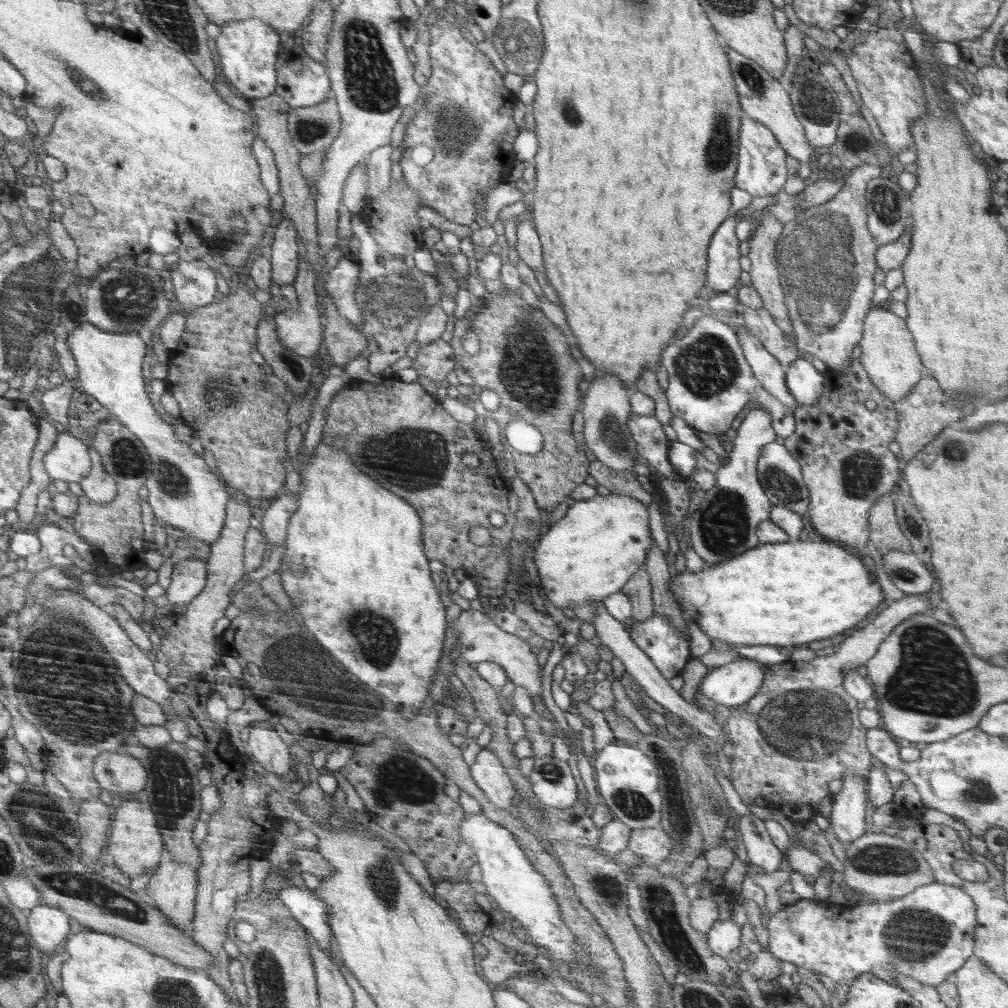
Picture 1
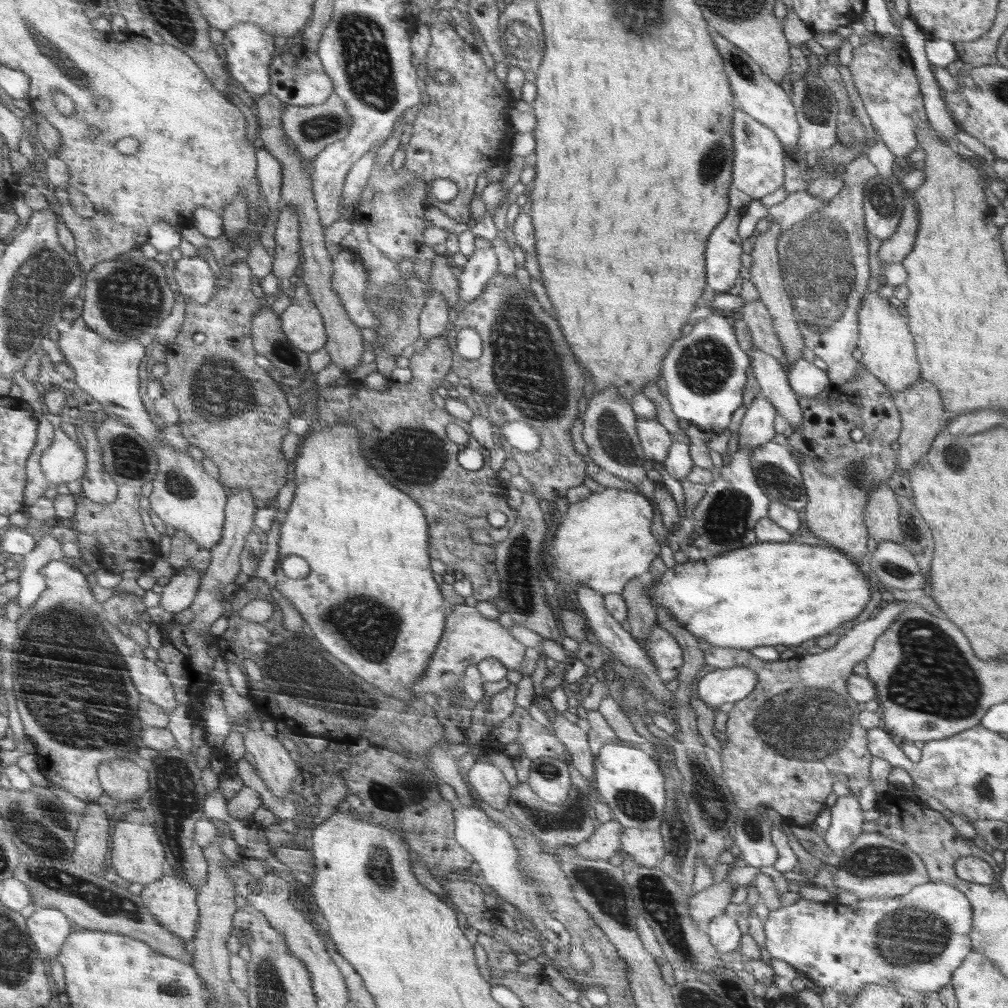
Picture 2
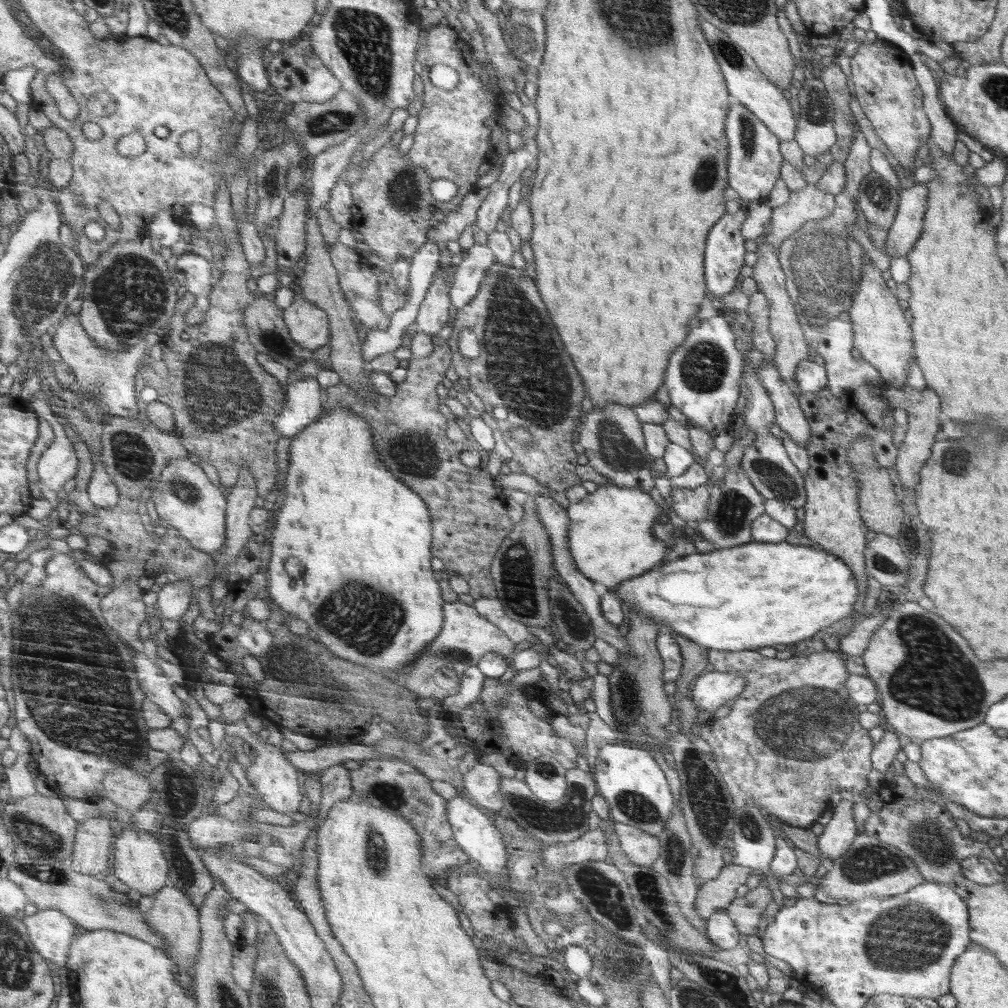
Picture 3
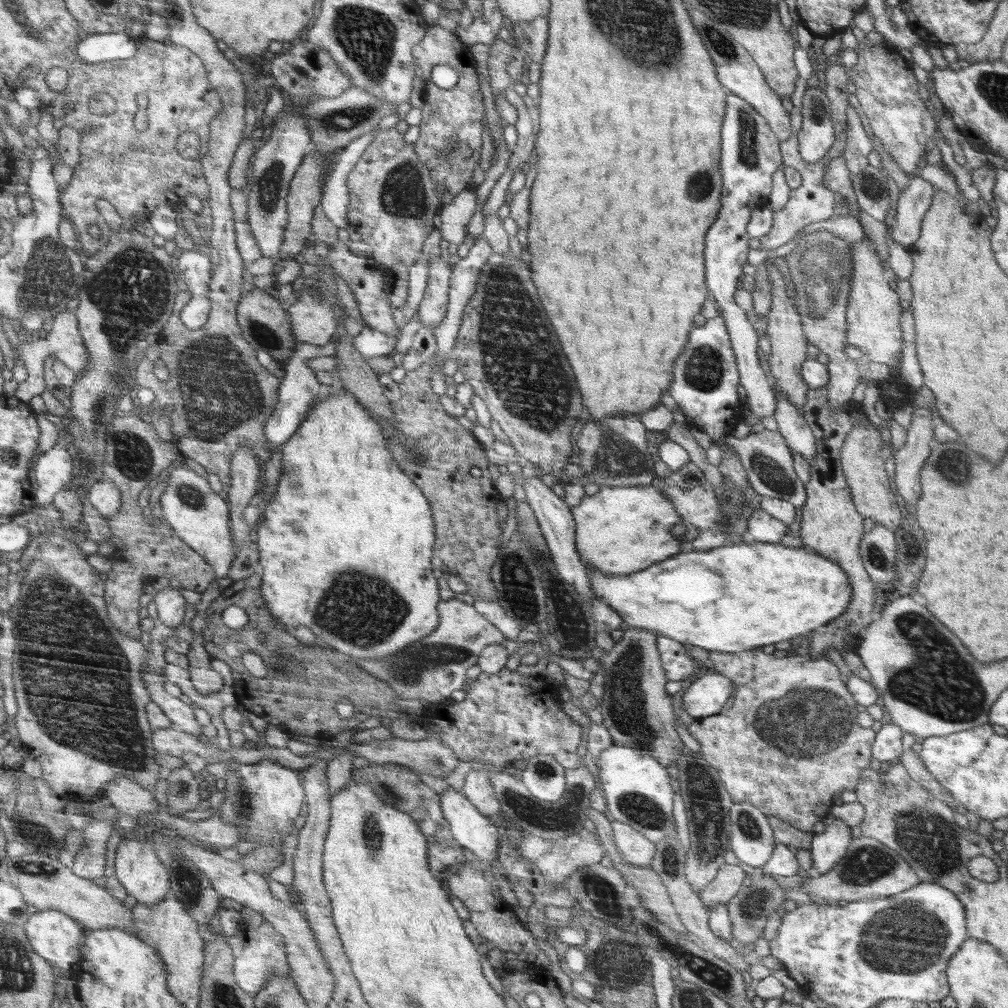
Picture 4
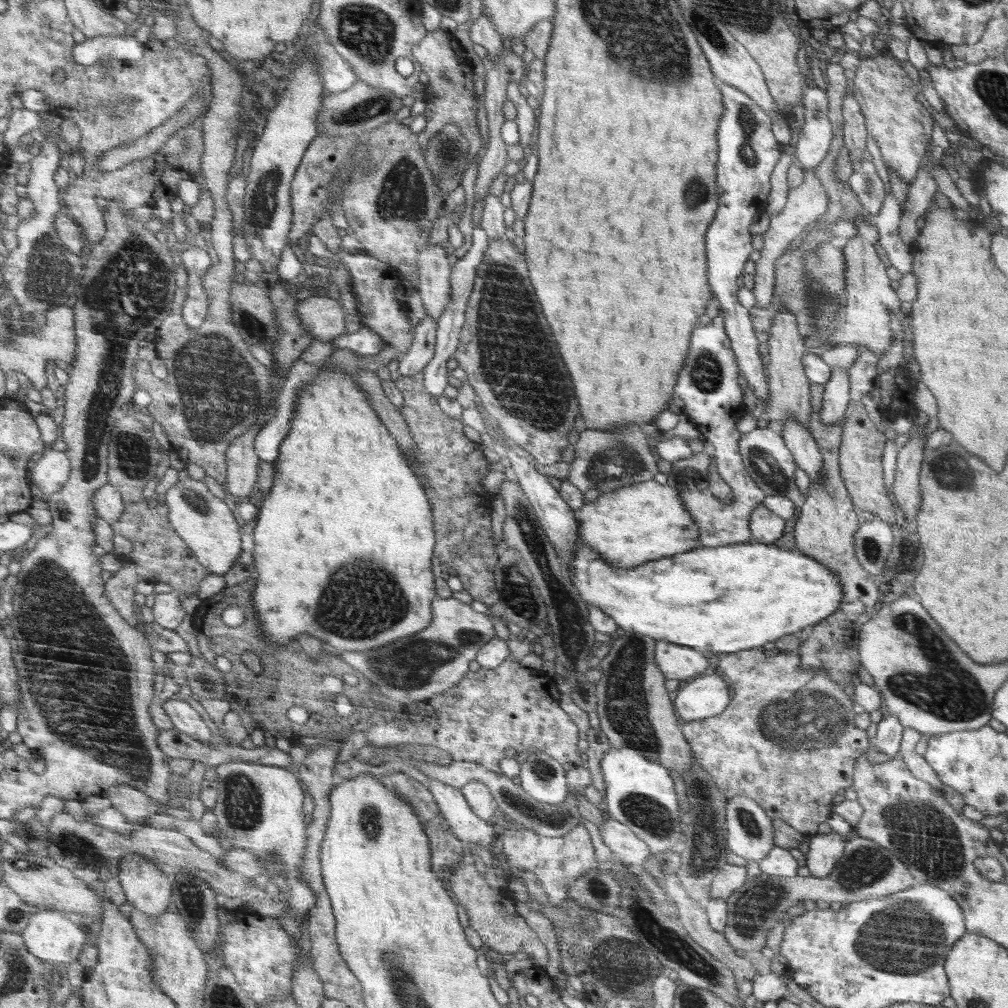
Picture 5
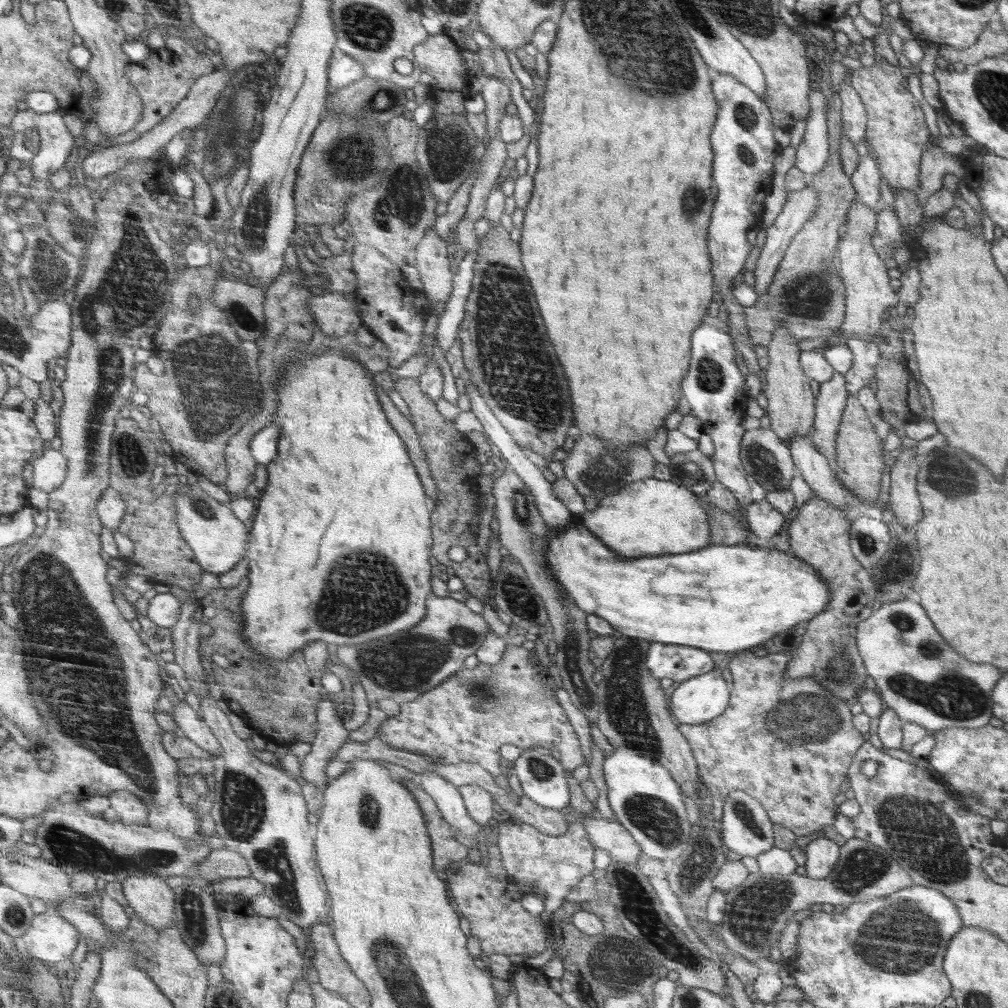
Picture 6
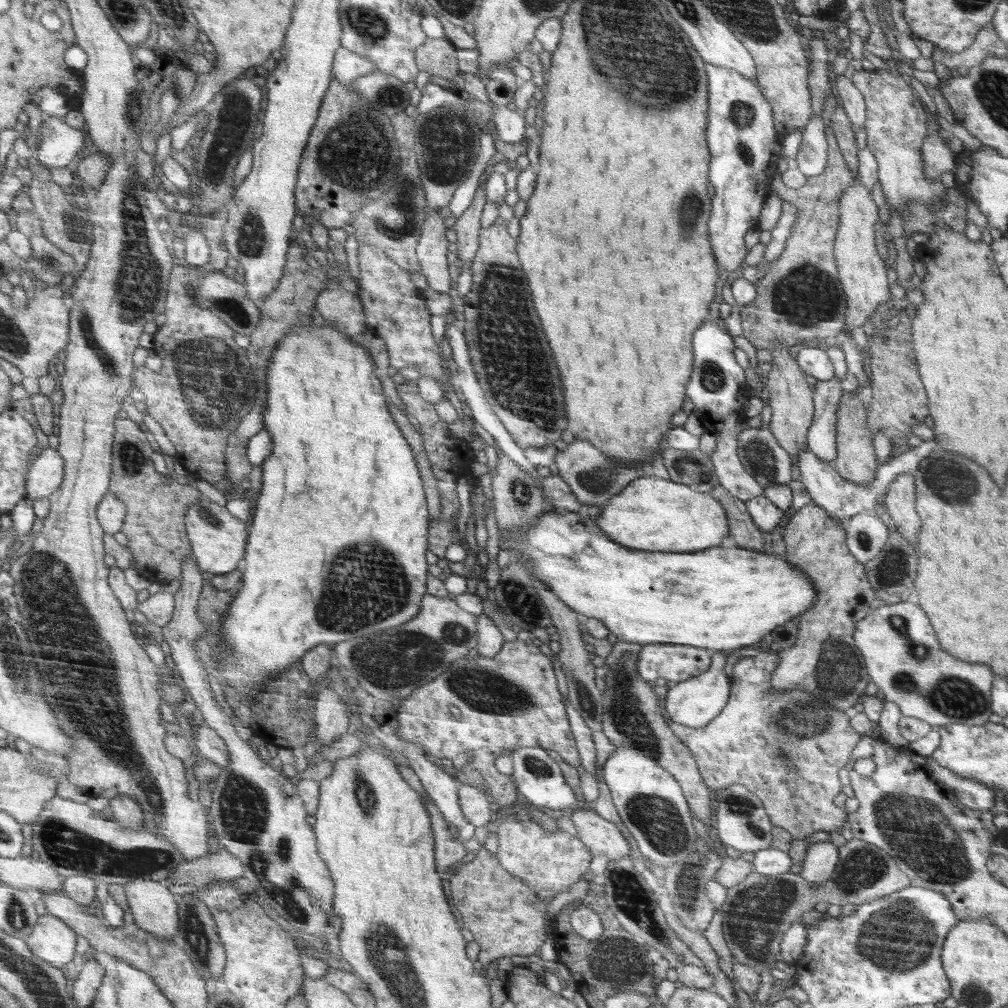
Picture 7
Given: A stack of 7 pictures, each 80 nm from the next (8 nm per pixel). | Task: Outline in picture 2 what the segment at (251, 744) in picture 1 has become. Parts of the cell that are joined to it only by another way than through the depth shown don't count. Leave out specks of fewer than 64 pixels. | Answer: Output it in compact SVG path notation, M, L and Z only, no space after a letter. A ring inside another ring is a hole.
M250 732L243 738L248 757L256 768L256 774L262 778L268 790L286 797L292 791L291 783L300 768L296 768L291 752L284 750L278 736L270 736L266 732Z

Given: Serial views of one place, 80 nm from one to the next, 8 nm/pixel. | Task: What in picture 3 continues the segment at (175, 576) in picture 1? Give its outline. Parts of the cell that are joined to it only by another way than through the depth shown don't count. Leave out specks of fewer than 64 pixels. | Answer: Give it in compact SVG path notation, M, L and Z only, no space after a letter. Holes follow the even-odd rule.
M180 579L177 582L168 583L157 589L158 602L155 608L168 620L178 620L190 605L190 595L193 593L190 579Z

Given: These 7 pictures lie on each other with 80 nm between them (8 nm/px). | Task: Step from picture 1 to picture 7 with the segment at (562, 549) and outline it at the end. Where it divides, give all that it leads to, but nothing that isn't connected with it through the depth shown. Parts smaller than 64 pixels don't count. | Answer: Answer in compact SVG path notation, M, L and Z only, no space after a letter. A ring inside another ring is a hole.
M653 474L634 480L619 495L614 496L609 503L602 506L602 514L595 522L618 544L652 552L694 552L720 547L723 545L723 538L729 534L728 512L720 501L709 493L697 492L688 485L663 480Z

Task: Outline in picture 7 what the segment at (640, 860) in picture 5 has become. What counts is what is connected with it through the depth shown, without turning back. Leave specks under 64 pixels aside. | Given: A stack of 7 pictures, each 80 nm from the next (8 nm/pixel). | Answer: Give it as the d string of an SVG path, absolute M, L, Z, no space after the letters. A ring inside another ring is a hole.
M591 806L575 808L571 819L593 856L606 855L610 861L629 857L628 839L613 822L602 818Z

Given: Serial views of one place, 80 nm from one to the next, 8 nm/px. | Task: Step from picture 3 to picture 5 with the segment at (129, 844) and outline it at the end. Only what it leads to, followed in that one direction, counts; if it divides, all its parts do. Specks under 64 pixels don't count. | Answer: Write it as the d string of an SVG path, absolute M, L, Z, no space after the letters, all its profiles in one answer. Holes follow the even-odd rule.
M126 855L117 879L134 909L157 917L164 915L172 905L166 875L151 860L140 855Z

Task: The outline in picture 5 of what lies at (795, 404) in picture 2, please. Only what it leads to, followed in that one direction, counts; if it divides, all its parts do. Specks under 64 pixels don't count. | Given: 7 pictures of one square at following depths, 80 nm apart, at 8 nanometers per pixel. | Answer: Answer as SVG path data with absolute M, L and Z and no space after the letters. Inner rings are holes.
M786 419L779 429L782 431L782 436L785 437L786 444L789 445L789 450L793 453L798 467L806 472L811 484L822 482L820 470L824 466L824 459L822 459L822 453L809 428L798 420Z

